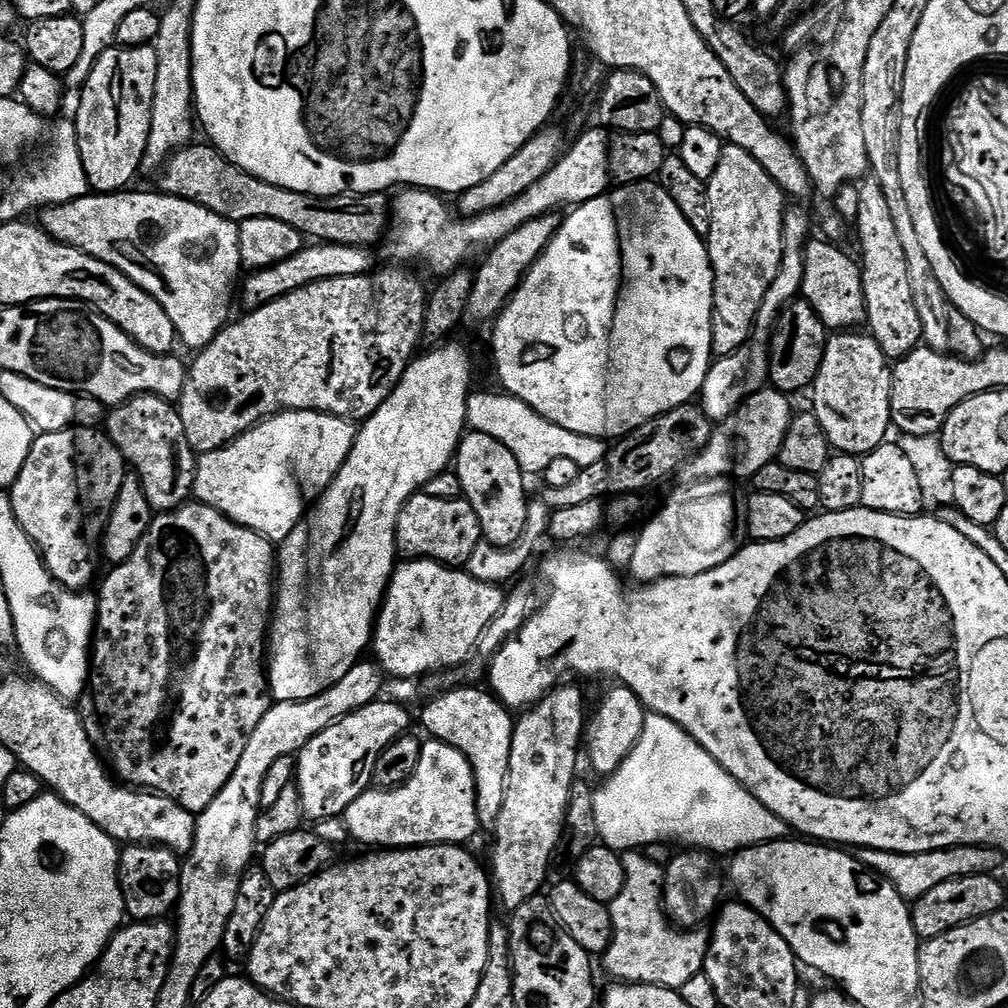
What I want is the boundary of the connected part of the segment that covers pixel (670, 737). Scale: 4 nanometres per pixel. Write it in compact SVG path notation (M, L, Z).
M645 715L642 732L632 752L603 783L592 794L596 835L603 847L623 854L626 882L622 886L622 894L618 894L618 898L614 898L610 905L614 934L602 960L609 974L617 981L626 984L656 984L660 988L679 990L688 979L694 978L694 974L703 972L709 933L673 925L664 910L664 873L661 865L647 860L640 852L628 851L631 848L648 848L663 840L673 840L680 844L676 846L687 846L709 854L735 854L741 848L755 848L757 844L785 839L790 832L789 826L785 820L766 810L766 806L762 806L762 802L758 802L750 790L743 788L715 758L706 754L702 745L693 736L686 734L682 726L670 722L670 718L665 716Z

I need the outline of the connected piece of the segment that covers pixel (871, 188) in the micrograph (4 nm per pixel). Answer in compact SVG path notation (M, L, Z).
M865 178L859 181L858 187L860 200L854 228L860 239L858 263L864 287L866 328L889 361L895 362L921 347L924 339L922 318L918 318L918 309L914 306L914 294L906 274L906 254L902 251L902 242L882 186L878 186L876 180Z

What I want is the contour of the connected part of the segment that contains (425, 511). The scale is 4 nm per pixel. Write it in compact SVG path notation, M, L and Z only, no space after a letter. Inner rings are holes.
M423 494L411 496L404 503L396 523L396 551L408 560L433 560L435 564L467 565L474 546L482 542L478 514L466 499L447 500Z

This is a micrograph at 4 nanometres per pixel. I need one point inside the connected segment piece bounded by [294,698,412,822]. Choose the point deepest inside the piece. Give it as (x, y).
(336, 765)

